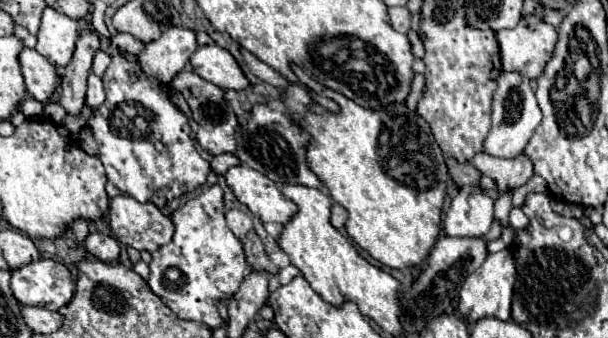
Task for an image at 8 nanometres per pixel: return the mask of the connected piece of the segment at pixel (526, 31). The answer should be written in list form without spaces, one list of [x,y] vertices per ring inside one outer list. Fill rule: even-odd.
[[[523,16],[519,26],[515,26],[513,30],[499,30],[497,40],[499,40],[499,50],[501,50],[503,70],[505,72],[515,70],[515,72],[521,72],[525,78],[533,80],[533,78],[539,78],[539,74],[543,74],[543,68],[547,60],[551,58],[553,48],[557,44],[557,32],[551,24],[545,24],[543,20],[535,16]]]

